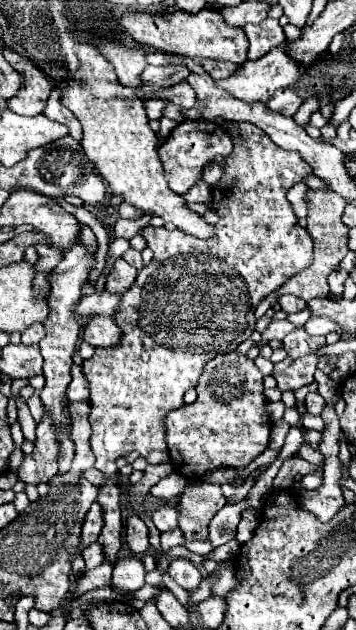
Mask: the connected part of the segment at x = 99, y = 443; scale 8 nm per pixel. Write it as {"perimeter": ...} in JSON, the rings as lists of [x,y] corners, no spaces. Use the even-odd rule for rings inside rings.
{"perimeter":[[[229,123],[229,125],[227,125],[227,131],[229,131],[229,135],[231,135],[235,147],[233,147],[231,155],[225,159],[225,161],[227,161],[227,167],[223,169],[223,175],[221,175],[219,183],[215,183],[215,185],[211,187],[211,199],[207,201],[209,209],[211,209],[213,213],[219,215],[219,221],[213,223],[215,235],[211,235],[209,239],[197,239],[197,237],[187,235],[187,233],[181,233],[181,231],[169,231],[169,229],[159,229],[159,227],[151,227],[151,225],[143,227],[139,233],[145,237],[147,247],[153,251],[153,261],[151,261],[149,267],[143,267],[143,269],[139,271],[139,275],[137,275],[133,287],[121,297],[121,303],[119,303],[119,307],[117,307],[117,315],[113,315],[115,323],[121,327],[121,333],[123,333],[121,343],[119,343],[117,347],[97,347],[97,349],[95,349],[95,355],[83,363],[83,373],[85,373],[85,377],[87,377],[87,381],[89,381],[89,389],[91,389],[91,399],[89,399],[89,403],[91,403],[89,423],[91,423],[91,429],[93,429],[93,435],[91,435],[91,449],[93,449],[93,455],[95,455],[95,459],[97,459],[97,461],[95,461],[95,469],[99,469],[99,471],[103,473],[103,477],[105,477],[103,485],[99,485],[99,497],[97,497],[97,503],[99,503],[101,509],[103,509],[103,521],[105,521],[105,525],[103,525],[103,531],[101,531],[101,535],[99,535],[97,541],[103,545],[103,555],[105,555],[105,559],[107,559],[111,565],[115,565],[117,559],[119,559],[119,551],[121,551],[121,529],[123,529],[123,525],[121,525],[121,509],[119,509],[119,485],[117,485],[119,469],[117,469],[115,461],[117,461],[119,457],[125,457],[129,451],[137,451],[141,457],[147,457],[149,451],[153,451],[153,449],[167,451],[167,443],[165,443],[165,415],[167,415],[169,411],[179,409],[179,407],[183,405],[183,395],[185,395],[187,389],[193,389],[193,387],[197,385],[199,375],[201,375],[201,371],[203,371],[203,365],[205,365],[209,359],[213,359],[213,355],[217,355],[217,353],[231,353],[231,351],[237,349],[237,345],[239,345],[241,341],[249,339],[251,333],[255,331],[255,323],[257,323],[257,319],[255,319],[255,309],[257,309],[259,301],[265,299],[269,293],[277,291],[289,277],[297,275],[297,271],[303,271],[303,269],[309,267],[309,263],[313,261],[313,243],[311,243],[311,237],[309,237],[309,233],[307,233],[303,227],[299,227],[299,219],[297,219],[297,215],[293,213],[293,207],[291,207],[291,203],[289,203],[287,197],[285,197],[285,193],[287,193],[295,183],[303,181],[303,177],[305,177],[307,173],[311,173],[309,163],[305,163],[297,153],[285,151],[285,149],[277,147],[267,134],[263,133],[261,129],[257,129],[255,125],[251,125],[251,123],[239,123],[237,129]]]}

